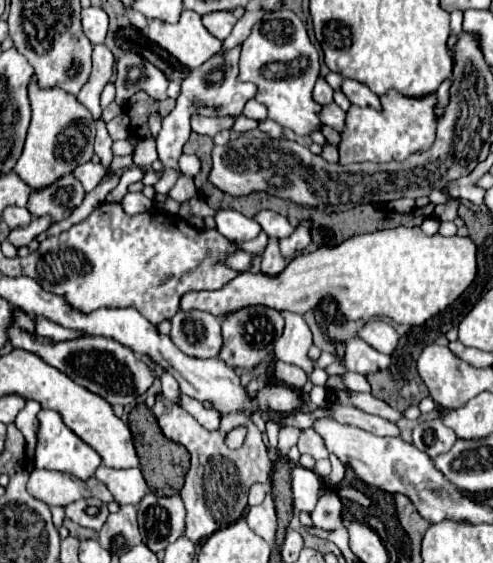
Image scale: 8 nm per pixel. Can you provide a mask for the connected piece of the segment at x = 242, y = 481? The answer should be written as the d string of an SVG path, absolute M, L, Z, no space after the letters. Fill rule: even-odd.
M165 405L163 415L157 419L163 435L175 443L185 445L185 449L191 455L191 469L185 477L181 499L187 507L187 529L185 537L193 543L201 543L207 537L211 537L215 531L221 531L229 525L233 525L237 519L241 519L245 507L247 507L247 493L253 483L263 483L269 479L271 459L267 455L267 447L261 439L261 431L243 415L227 415L221 423L221 429L207 431L203 429L185 409ZM229 425L247 425L247 439L243 447L231 451L223 443L223 435L229 429Z

